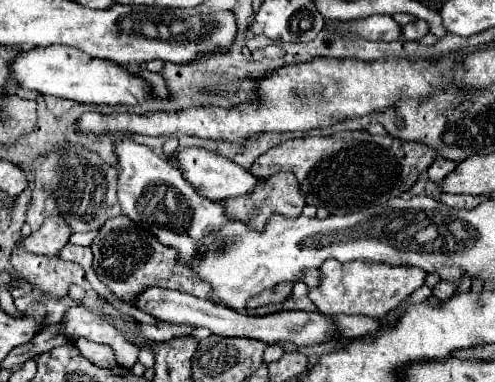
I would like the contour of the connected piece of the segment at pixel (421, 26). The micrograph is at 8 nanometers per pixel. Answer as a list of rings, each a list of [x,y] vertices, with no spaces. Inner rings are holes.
[[[417,19],[403,27],[403,37],[411,39],[411,41],[421,41],[427,33],[429,33],[429,25],[423,19]]]

